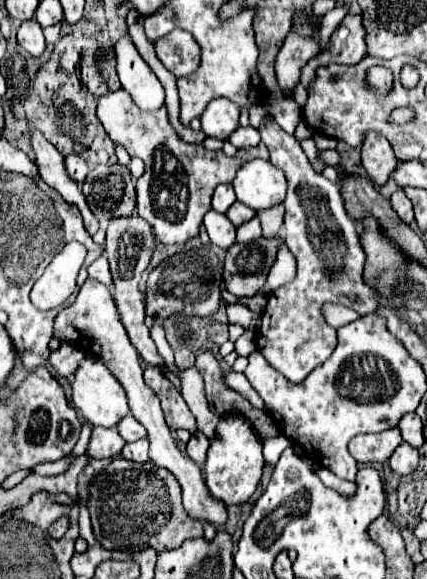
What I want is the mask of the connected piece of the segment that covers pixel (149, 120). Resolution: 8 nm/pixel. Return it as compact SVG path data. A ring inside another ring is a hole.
M122 88L100 96L96 114L106 128L106 134L116 144L126 148L130 156L138 156L144 160L146 170L138 178L136 188L136 192L142 192L136 196L136 212L146 218L150 226L154 226L154 234L162 244L184 244L196 238L200 234L204 214L212 208L210 200L214 188L224 182L232 182L236 170L248 160L268 160L268 150L262 142L256 148L238 150L232 158L228 158L222 150L212 152L206 150L202 144L188 144L176 134L176 130L168 122L166 106L154 112L138 110Z

